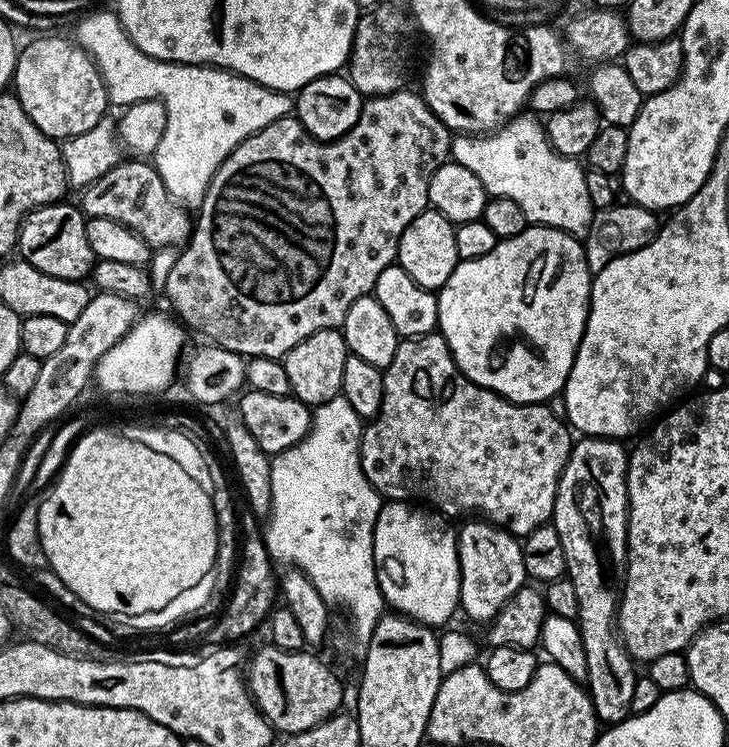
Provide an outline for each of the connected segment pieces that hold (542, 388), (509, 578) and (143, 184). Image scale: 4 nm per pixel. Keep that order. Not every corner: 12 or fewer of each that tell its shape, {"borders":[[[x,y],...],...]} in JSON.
{"borders":[[[529,226],[460,260],[438,331],[470,382],[561,395],[588,321],[583,243]],[[468,518],[460,607],[487,625],[525,587],[521,541]],[[124,158],[83,189],[85,217],[138,233],[149,249],[187,241],[189,213],[155,167]]]}

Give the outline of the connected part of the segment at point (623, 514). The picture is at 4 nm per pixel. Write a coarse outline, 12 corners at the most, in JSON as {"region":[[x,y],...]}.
{"region":[[577,439],[551,523],[578,594],[588,697],[621,724],[637,665],[616,614],[628,454]]}

